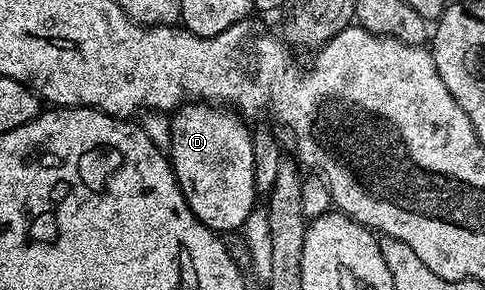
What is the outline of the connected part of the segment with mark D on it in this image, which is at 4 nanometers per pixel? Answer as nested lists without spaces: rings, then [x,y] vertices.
[[[190,102],[171,118],[171,144],[167,157],[173,163],[179,188],[191,212],[218,232],[237,232],[258,205],[255,188],[253,135],[236,109],[221,104]]]

